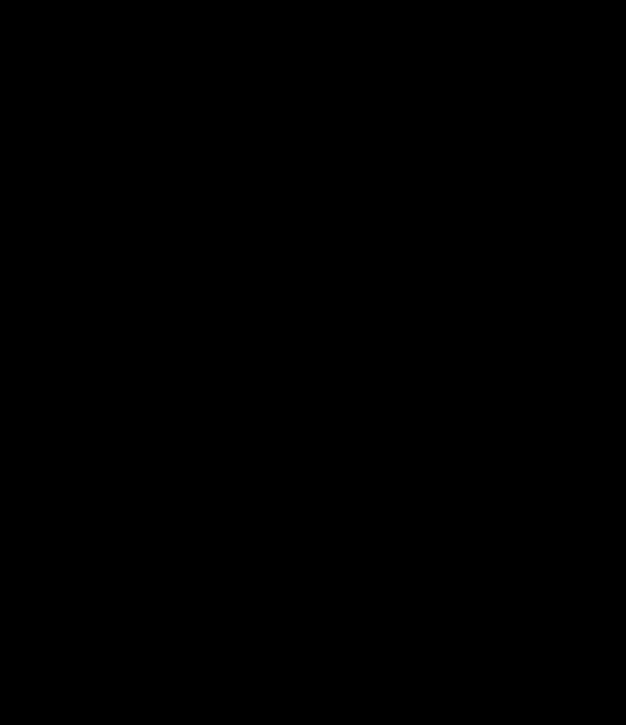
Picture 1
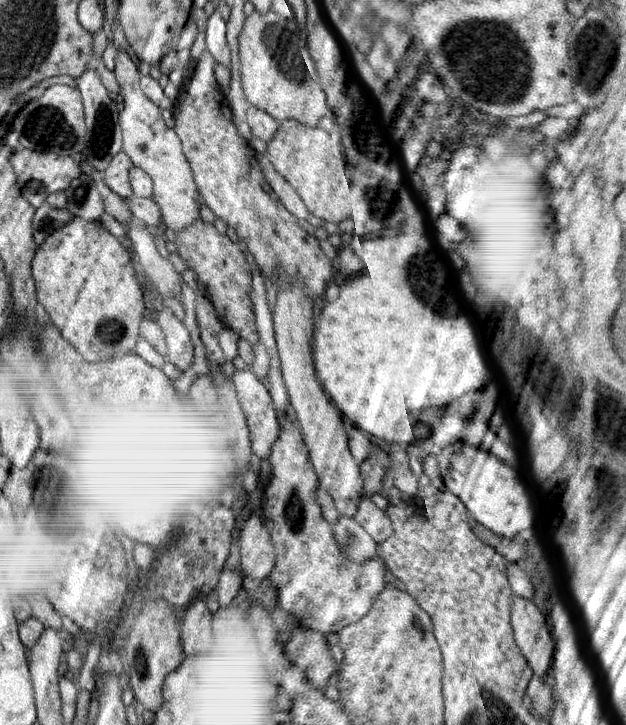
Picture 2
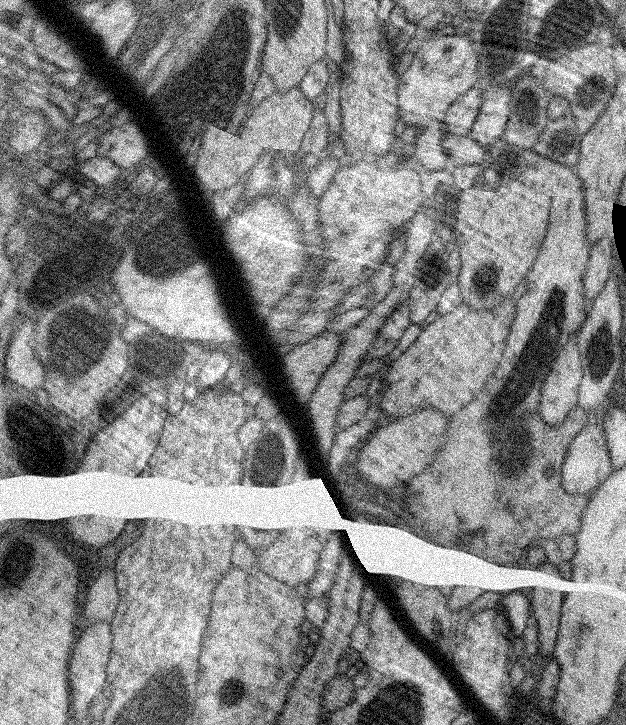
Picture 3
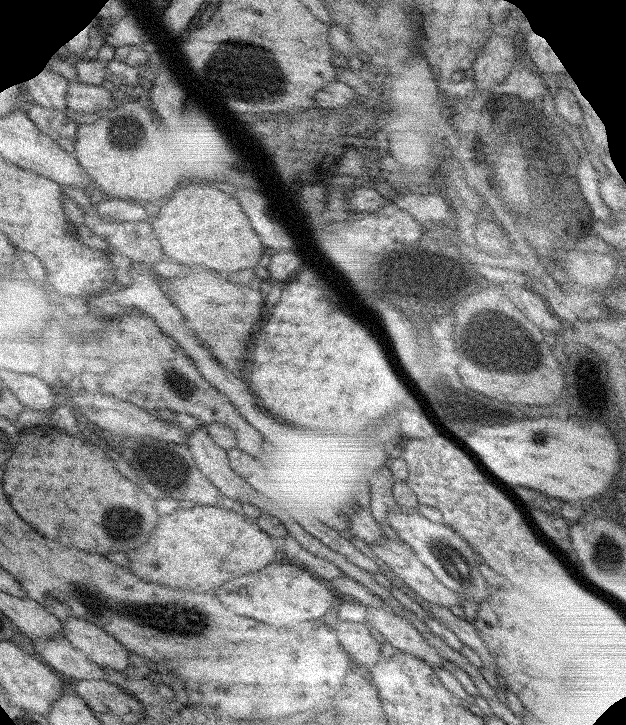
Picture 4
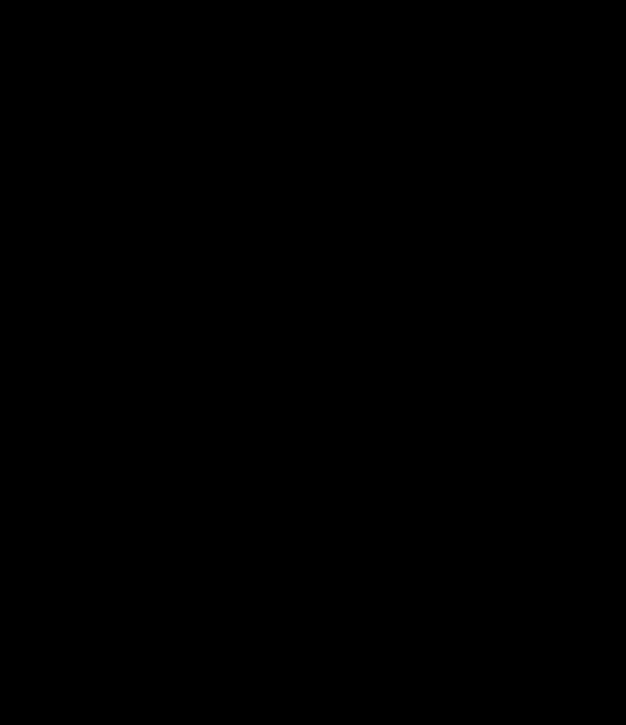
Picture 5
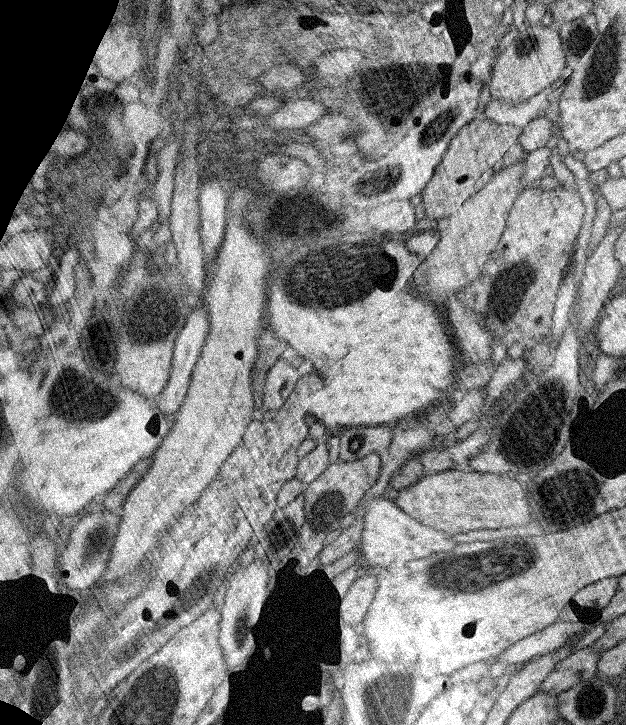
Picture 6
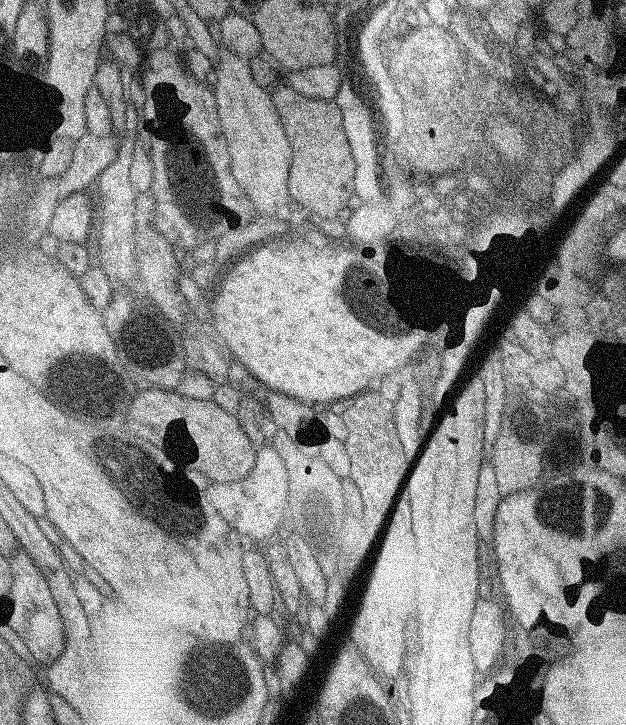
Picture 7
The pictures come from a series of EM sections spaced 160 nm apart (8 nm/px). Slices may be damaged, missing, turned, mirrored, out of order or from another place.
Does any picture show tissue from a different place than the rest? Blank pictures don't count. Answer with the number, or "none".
none

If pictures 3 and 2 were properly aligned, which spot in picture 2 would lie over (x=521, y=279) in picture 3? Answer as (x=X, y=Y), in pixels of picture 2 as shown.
(x=61, y=338)

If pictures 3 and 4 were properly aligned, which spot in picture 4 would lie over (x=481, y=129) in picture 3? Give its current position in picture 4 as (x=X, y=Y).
(x=31, y=385)

